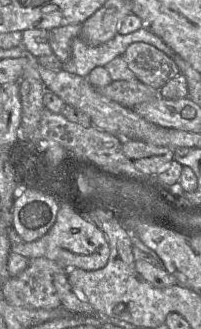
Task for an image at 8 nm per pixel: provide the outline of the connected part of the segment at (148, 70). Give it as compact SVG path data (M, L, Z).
M148 43L130 44L122 57L140 82L156 90L180 74L170 57Z

